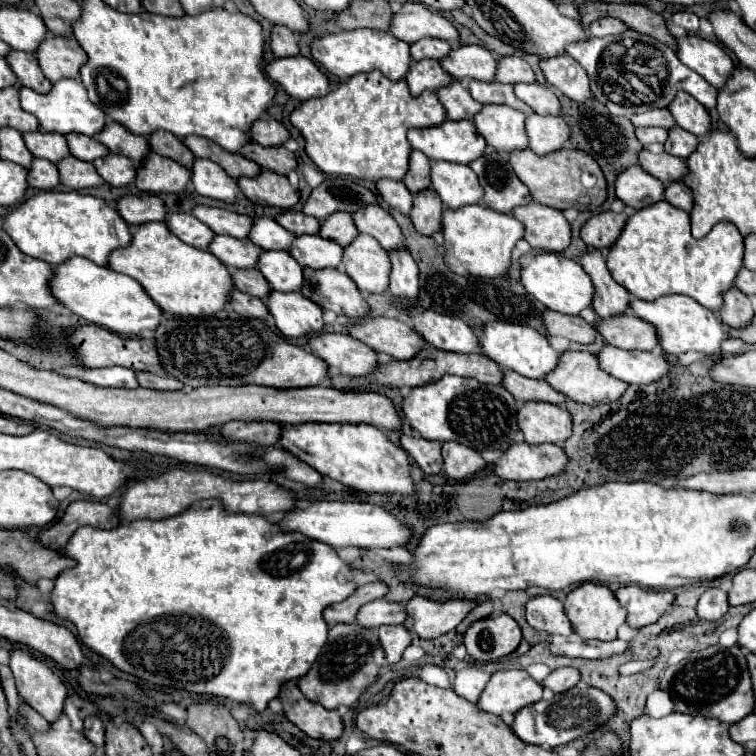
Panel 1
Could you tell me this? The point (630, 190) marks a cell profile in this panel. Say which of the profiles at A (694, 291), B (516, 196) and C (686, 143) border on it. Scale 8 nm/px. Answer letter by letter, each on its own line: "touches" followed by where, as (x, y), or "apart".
A: touches (649, 205)
B: apart
C: apart

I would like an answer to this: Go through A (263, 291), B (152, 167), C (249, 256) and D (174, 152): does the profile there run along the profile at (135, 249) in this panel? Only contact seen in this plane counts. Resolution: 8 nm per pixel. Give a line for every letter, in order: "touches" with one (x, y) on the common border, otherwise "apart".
A: touches (232, 280)
B: apart
C: touches (219, 259)
D: apart

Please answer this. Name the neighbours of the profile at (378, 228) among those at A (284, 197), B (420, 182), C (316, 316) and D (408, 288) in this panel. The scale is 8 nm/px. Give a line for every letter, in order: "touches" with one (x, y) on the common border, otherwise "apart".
A: apart
B: apart
C: apart
D: touches (398, 250)

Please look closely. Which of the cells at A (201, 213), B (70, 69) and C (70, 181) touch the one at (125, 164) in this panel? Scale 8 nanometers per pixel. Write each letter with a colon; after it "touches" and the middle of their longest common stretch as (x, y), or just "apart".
A: apart
B: apart
C: touches (98, 173)

